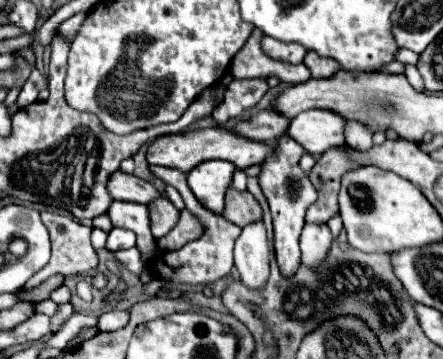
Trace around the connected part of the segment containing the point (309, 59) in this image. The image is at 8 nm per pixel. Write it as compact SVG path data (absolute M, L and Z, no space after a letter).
M307 52L303 64L311 70L311 78L315 78L315 80L319 80L319 78L331 78L339 70L339 64L335 60L321 58L315 52Z

